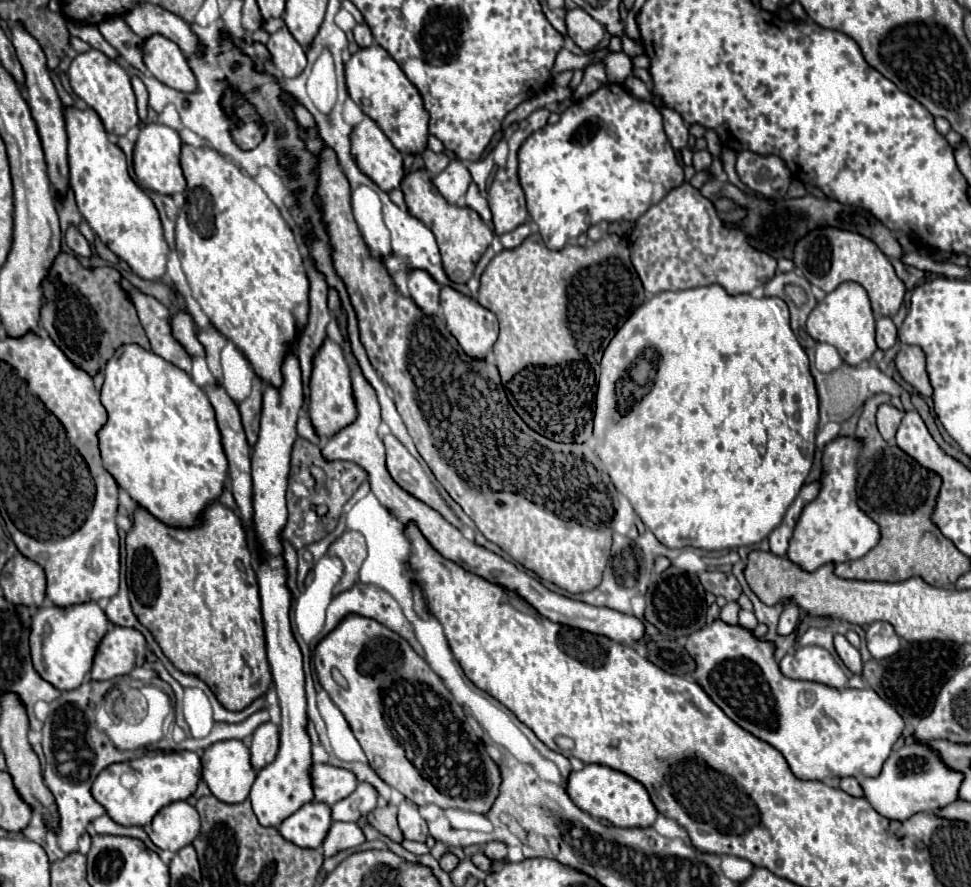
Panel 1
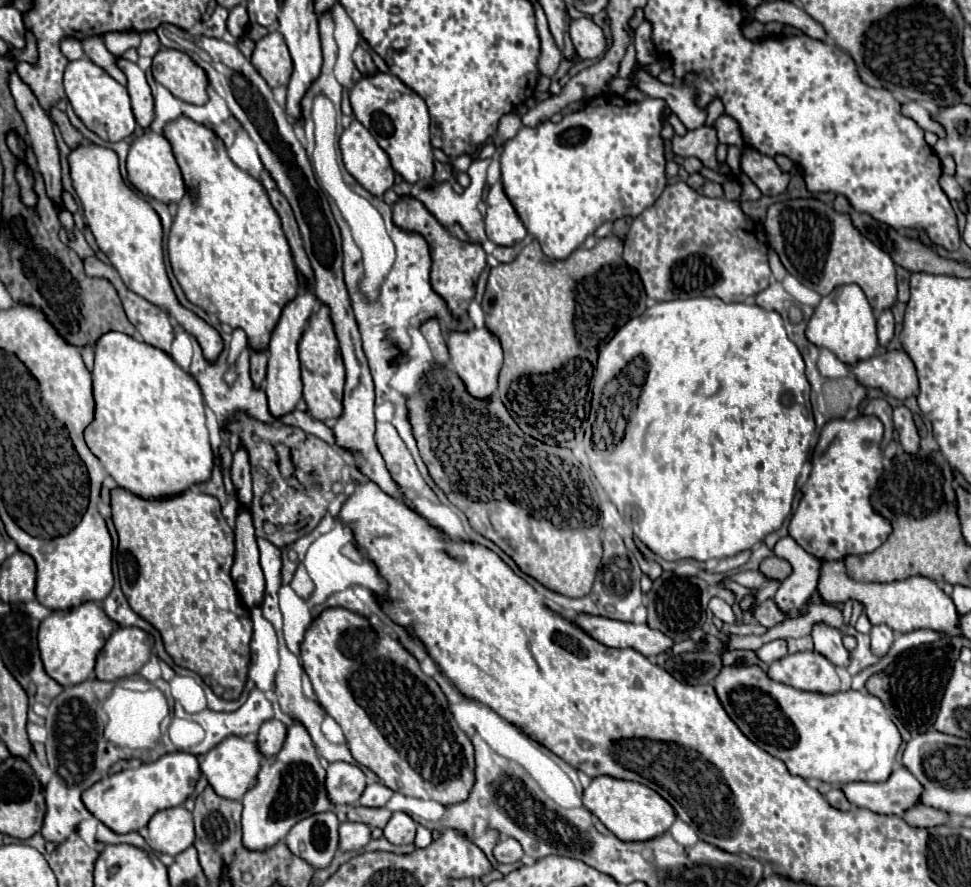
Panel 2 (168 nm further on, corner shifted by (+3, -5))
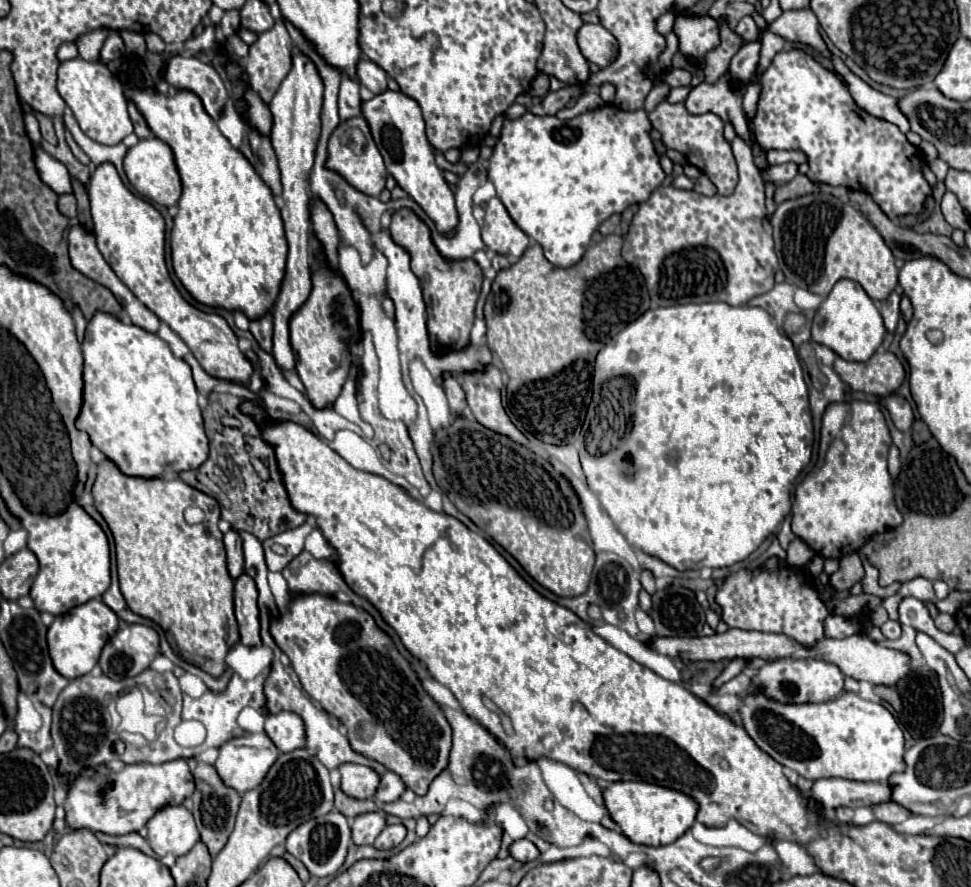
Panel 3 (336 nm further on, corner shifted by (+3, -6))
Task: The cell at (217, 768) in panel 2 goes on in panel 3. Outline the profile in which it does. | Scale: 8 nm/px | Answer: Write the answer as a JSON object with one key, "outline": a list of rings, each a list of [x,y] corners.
{"outline":[[[264,732],[246,734],[246,736],[240,736],[240,738],[232,738],[232,740],[228,740],[226,744],[220,746],[214,768],[228,788],[234,788],[238,794],[244,794],[248,790],[256,788],[264,780],[266,772],[270,770],[270,766],[274,764],[278,754],[280,754],[278,748],[272,744],[272,740]]]}

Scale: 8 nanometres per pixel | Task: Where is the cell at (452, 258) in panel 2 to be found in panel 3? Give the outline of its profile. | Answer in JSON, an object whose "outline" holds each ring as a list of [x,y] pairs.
{"outline":[[[400,208],[392,216],[390,236],[396,244],[406,248],[412,256],[412,272],[422,282],[424,302],[428,306],[428,332],[432,346],[462,348],[470,342],[470,328],[474,322],[474,306],[482,286],[482,268],[476,260],[448,260],[444,258],[432,242],[430,228],[410,210]]]}

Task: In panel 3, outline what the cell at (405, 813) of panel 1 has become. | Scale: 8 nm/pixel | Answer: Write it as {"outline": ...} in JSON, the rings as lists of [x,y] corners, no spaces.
{"outline":[[[394,824],[394,826],[386,826],[382,832],[380,832],[380,836],[376,838],[376,842],[374,842],[374,846],[376,848],[382,848],[382,850],[386,850],[386,848],[394,848],[394,846],[398,846],[404,838],[406,838],[406,826],[404,824]]]}

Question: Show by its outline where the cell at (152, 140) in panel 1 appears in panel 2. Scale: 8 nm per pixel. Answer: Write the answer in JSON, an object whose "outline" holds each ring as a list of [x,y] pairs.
{"outline":[[[146,131],[142,137],[138,137],[136,143],[130,145],[126,171],[128,171],[128,181],[146,197],[152,197],[162,203],[172,203],[172,201],[178,203],[184,197],[182,173],[176,165],[176,159],[172,155],[172,147],[170,147],[168,139],[160,133]]]}

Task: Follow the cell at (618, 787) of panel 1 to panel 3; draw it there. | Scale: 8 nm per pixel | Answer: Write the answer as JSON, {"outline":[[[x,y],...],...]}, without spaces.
{"outline":[[[612,782],[602,792],[606,810],[620,832],[634,844],[662,846],[680,838],[696,820],[696,802],[680,792],[648,782]]]}

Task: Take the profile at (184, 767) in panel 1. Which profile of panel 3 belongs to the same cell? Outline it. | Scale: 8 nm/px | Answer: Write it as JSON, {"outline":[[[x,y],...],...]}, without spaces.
{"outline":[[[178,758],[164,764],[128,764],[122,772],[88,780],[76,776],[68,780],[70,790],[64,800],[66,822],[70,828],[88,828],[104,834],[130,834],[146,826],[146,822],[166,806],[178,806],[194,792],[194,776],[186,760]]]}

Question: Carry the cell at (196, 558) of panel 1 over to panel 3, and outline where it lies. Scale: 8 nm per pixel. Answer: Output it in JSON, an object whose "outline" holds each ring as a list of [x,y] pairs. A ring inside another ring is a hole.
{"outline":[[[106,460],[100,466],[96,484],[92,488],[92,496],[98,512],[110,526],[118,548],[116,550],[118,578],[128,608],[132,608],[134,614],[150,618],[152,622],[162,626],[172,650],[182,660],[202,668],[214,678],[222,676],[224,670],[228,668],[226,656],[240,642],[240,634],[232,606],[234,580],[228,572],[222,532],[218,528],[220,504],[212,496],[206,496],[204,492],[184,484],[180,478],[142,480],[124,476],[110,460]],[[190,506],[198,506],[206,514],[204,522],[190,526],[184,520],[184,510]]]}

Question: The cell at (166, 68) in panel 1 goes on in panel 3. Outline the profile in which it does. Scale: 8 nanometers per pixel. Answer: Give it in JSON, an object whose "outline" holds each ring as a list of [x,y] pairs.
{"outline":[[[176,54],[166,64],[164,80],[176,90],[194,92],[202,100],[206,112],[214,120],[220,118],[220,112],[228,98],[228,90],[216,68],[212,68],[196,56],[186,58]]]}

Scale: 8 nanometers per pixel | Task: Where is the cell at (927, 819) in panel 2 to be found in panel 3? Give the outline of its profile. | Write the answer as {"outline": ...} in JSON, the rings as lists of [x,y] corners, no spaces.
{"outline":[[[896,802],[878,804],[878,806],[874,808],[874,814],[876,814],[876,818],[878,818],[878,820],[888,822],[888,824],[900,824],[900,822],[904,822],[906,818],[914,816],[908,808],[900,806],[900,804],[896,804]]]}

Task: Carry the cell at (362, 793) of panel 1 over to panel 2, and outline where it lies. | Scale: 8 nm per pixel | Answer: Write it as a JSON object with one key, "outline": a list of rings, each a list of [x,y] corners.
{"outline":[[[372,783],[364,789],[358,803],[364,807],[384,807],[392,795],[394,795],[394,791],[388,789],[384,783]]]}

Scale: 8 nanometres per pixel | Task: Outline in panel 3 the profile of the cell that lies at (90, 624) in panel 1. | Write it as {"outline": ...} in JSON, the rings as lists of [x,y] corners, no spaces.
{"outline":[[[90,600],[86,604],[72,608],[66,614],[56,616],[46,634],[50,658],[56,672],[70,680],[88,674],[96,666],[102,646],[108,642],[108,638],[114,636],[118,624],[120,624],[118,616],[102,600]]]}

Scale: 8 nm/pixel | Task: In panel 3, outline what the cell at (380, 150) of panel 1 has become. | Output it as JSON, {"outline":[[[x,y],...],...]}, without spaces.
{"outline":[[[358,116],[358,124],[354,124],[354,120],[352,120],[350,126],[358,126],[358,130],[362,130],[362,134],[366,136],[366,146],[364,146],[362,154],[354,154],[348,146],[344,146],[340,142],[342,132],[338,130],[330,138],[330,144],[328,144],[330,156],[328,156],[326,166],[336,170],[340,176],[344,176],[356,190],[360,190],[368,196],[378,196],[384,190],[386,178],[388,178],[384,160],[370,136],[366,120],[362,116]]]}

